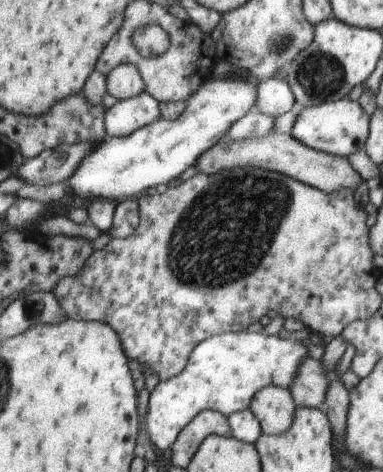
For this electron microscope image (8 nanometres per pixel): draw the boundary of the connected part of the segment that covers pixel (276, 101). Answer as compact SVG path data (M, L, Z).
M277 78L259 81L257 86L257 100L255 106L261 114L274 119L295 106L295 96L287 79Z

